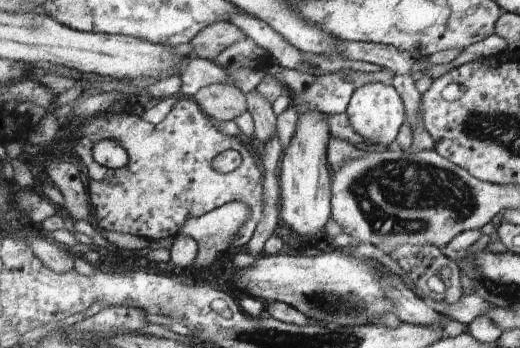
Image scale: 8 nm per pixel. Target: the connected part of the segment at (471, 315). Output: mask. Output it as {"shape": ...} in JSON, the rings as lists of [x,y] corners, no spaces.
{"shape":[[[477,293],[463,296],[461,300],[453,302],[453,304],[446,304],[445,302],[432,302],[429,306],[438,313],[445,314],[457,322],[463,322],[468,326],[479,315],[488,315],[495,310],[495,305],[487,302],[485,298],[481,298]]]}

